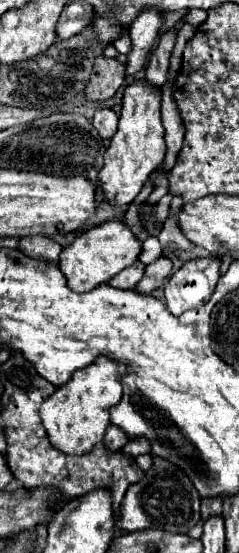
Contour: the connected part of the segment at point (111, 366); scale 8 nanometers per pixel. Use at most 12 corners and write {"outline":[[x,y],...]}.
{"outline":[[100,355],[40,407],[50,443],[82,455],[104,439],[122,399],[124,363]]}

